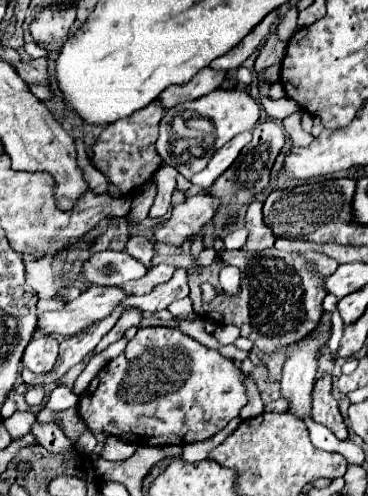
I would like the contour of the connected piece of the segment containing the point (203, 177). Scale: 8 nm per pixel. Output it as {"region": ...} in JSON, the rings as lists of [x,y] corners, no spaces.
{"region":[[[244,132],[244,134],[238,134],[236,138],[232,138],[228,144],[224,144],[224,148],[208,162],[208,166],[192,178],[192,184],[202,186],[202,188],[208,188],[222,172],[226,172],[232,166],[232,162],[238,158],[240,150],[250,140],[252,140],[252,132]]]}

